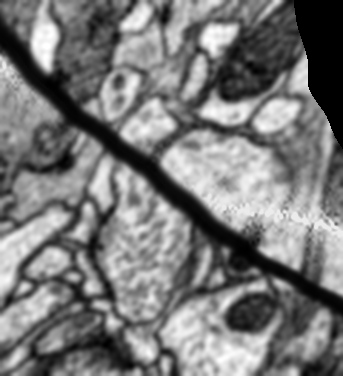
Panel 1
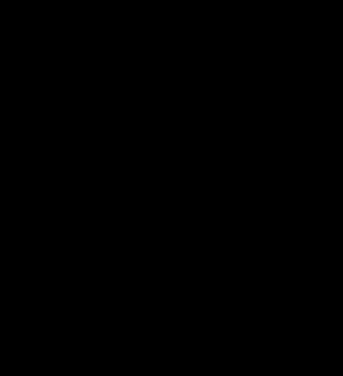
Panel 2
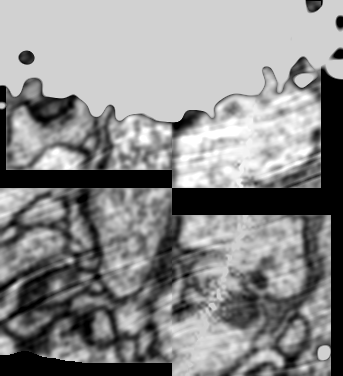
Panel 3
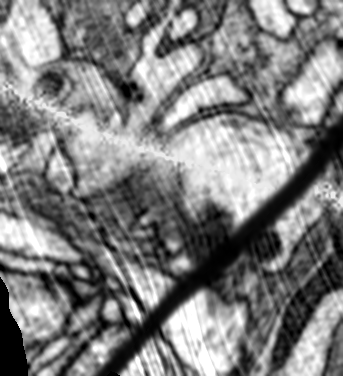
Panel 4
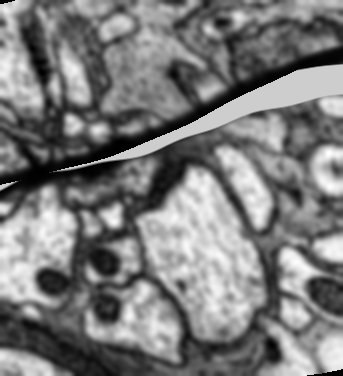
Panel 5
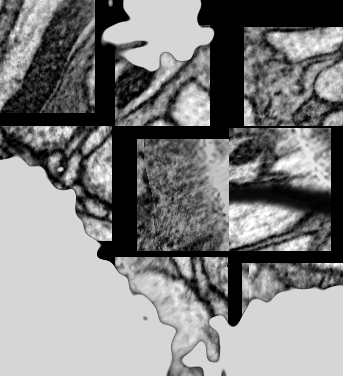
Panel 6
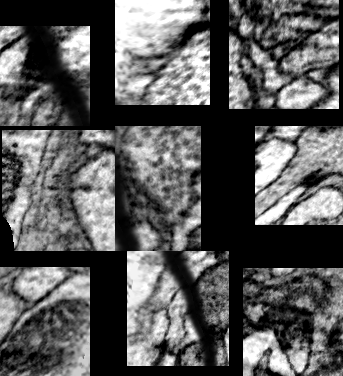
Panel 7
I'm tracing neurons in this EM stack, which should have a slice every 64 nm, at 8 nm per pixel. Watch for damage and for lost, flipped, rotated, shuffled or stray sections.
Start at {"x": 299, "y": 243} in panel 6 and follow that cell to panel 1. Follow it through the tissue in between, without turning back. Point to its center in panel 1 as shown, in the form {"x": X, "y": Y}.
{"x": 152, "y": 123}

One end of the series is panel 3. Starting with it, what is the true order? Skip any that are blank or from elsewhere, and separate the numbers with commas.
3, 1, 7, 5, 6, 4

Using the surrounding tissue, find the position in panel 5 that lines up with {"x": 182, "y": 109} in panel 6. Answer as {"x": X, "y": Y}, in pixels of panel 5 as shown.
{"x": 340, "y": 250}

